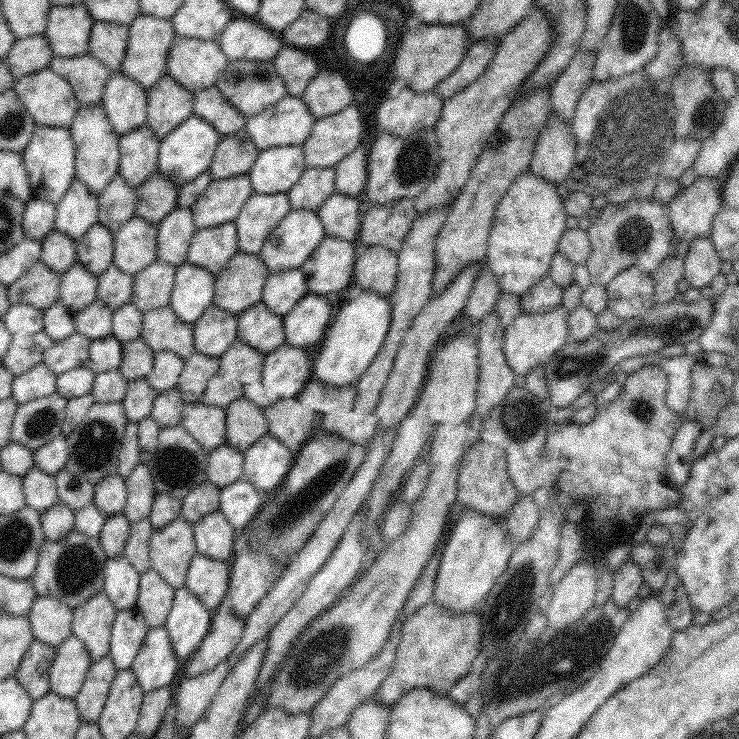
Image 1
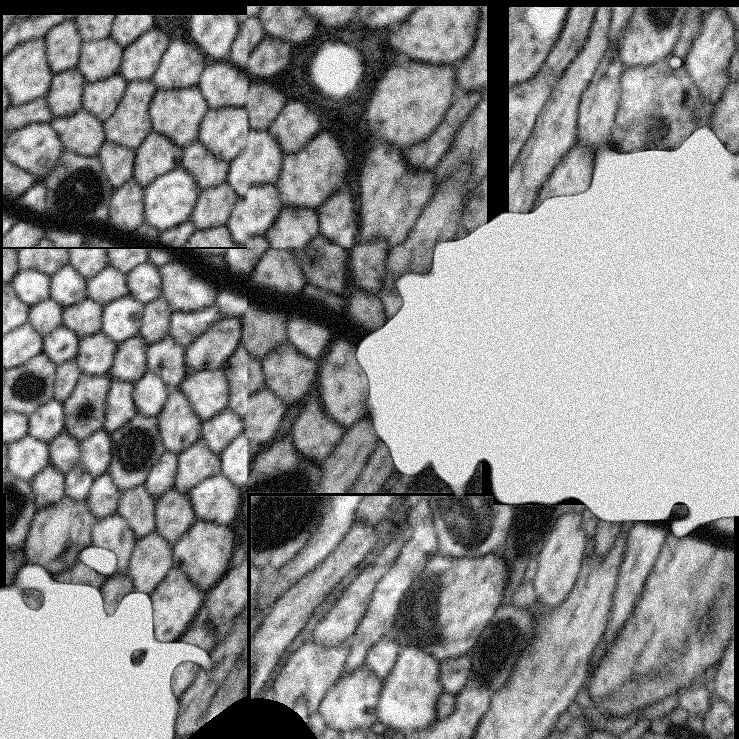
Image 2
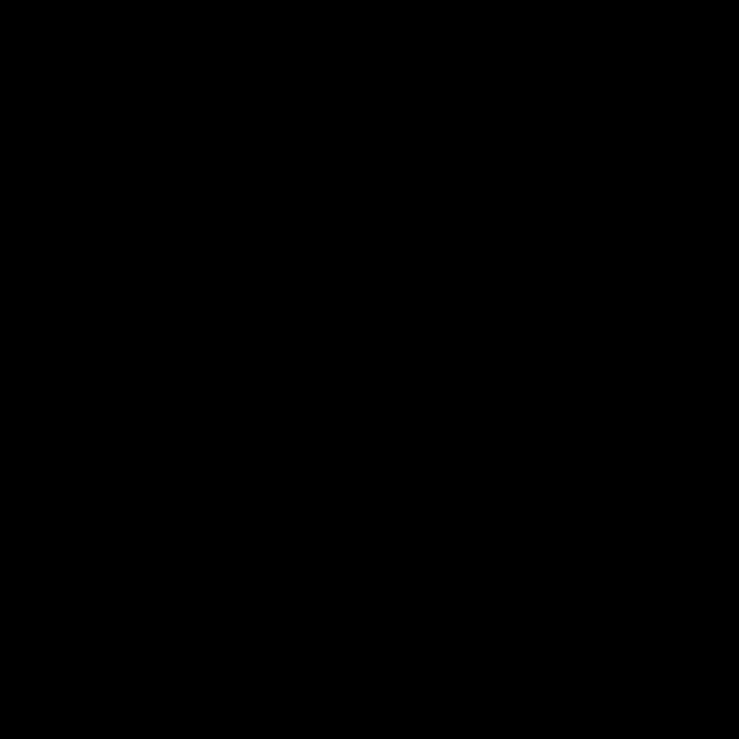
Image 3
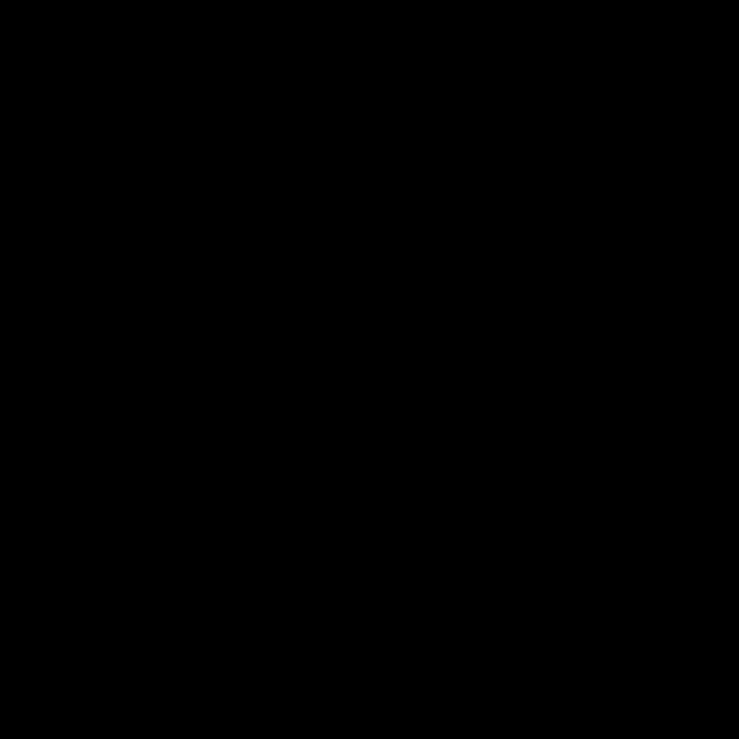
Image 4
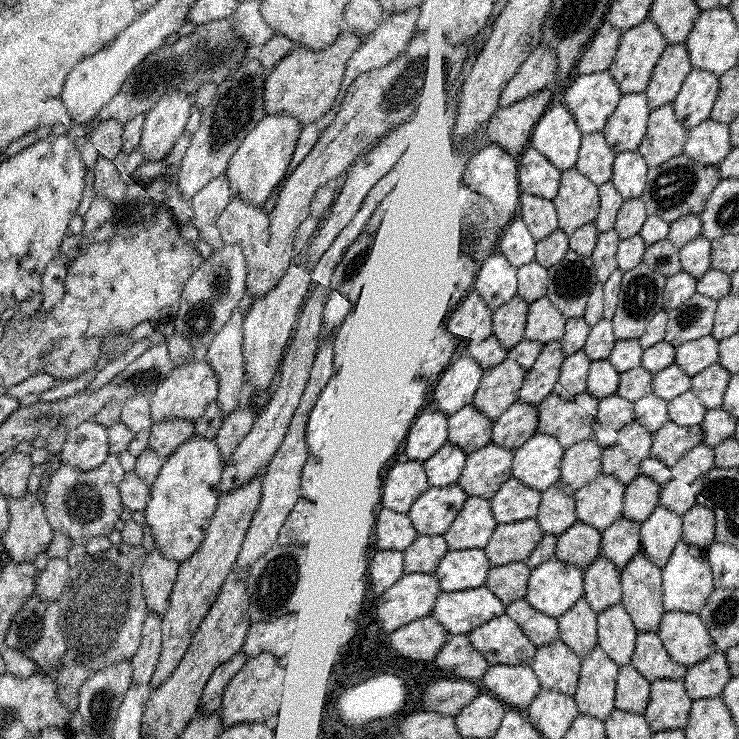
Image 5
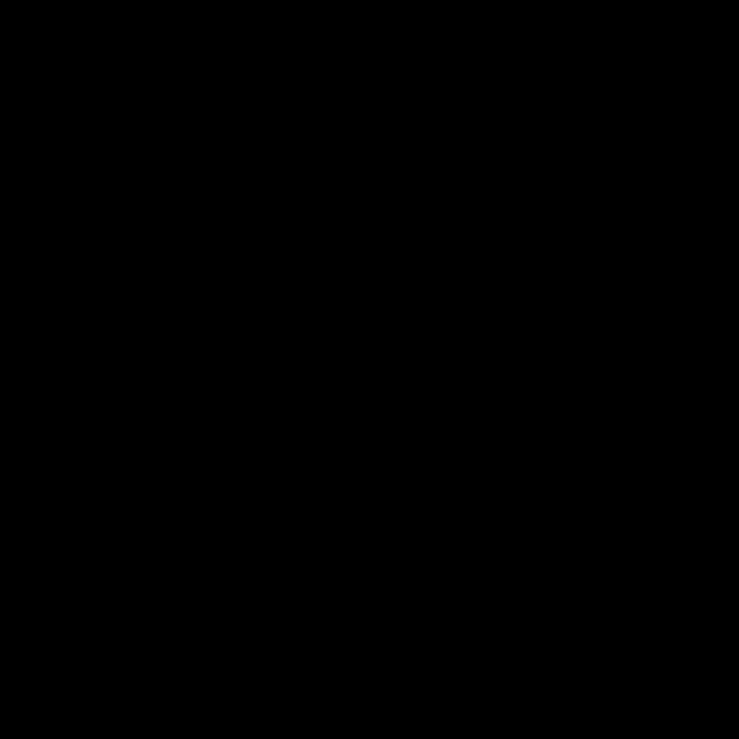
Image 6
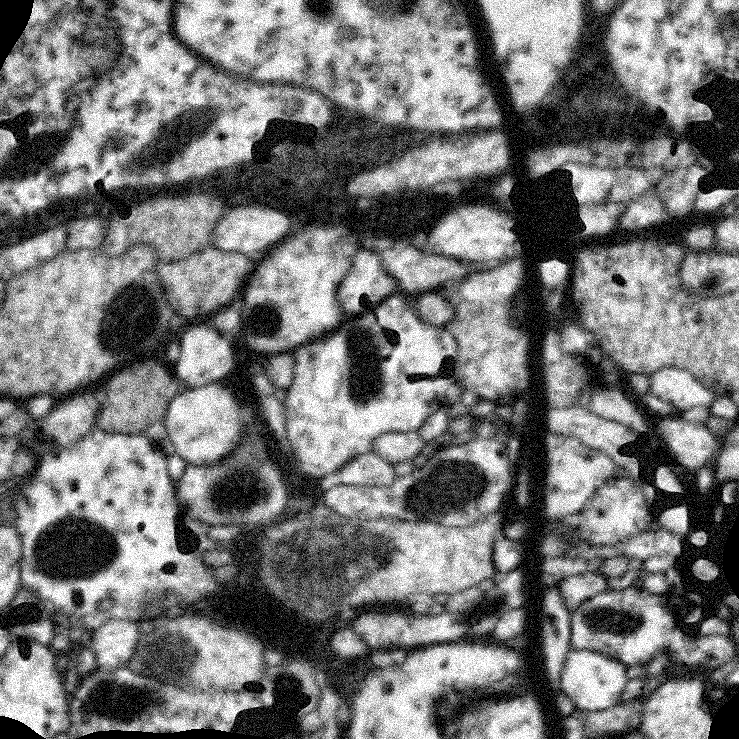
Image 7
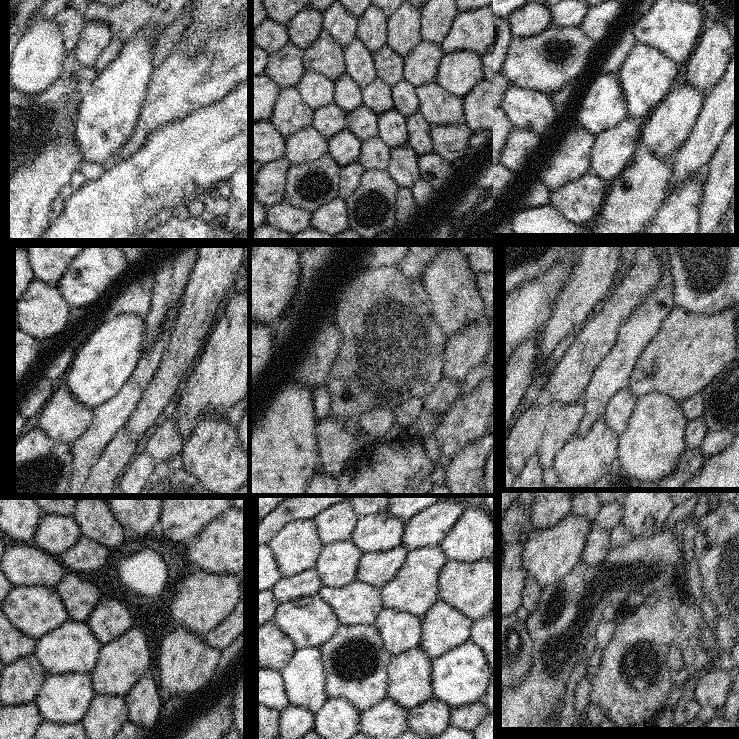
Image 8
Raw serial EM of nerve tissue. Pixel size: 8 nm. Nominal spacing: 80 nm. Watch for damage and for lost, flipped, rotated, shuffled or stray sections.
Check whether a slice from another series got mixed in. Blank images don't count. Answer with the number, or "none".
7

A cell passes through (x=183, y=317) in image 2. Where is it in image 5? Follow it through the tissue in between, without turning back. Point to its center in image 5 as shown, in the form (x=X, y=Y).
(x=548, y=364)

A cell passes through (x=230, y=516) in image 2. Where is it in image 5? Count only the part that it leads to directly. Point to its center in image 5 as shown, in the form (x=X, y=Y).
(x=538, y=214)

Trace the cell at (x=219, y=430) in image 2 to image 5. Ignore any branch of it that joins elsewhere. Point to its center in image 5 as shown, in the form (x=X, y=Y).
(x=532, y=282)

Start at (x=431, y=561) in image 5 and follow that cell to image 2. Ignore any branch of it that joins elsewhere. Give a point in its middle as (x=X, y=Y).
(x=295, y=226)

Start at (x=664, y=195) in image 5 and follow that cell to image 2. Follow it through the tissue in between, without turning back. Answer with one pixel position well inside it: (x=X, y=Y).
(x=57, y=538)

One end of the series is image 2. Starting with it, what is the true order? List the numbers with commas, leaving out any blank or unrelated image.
2, 8, 1, 5

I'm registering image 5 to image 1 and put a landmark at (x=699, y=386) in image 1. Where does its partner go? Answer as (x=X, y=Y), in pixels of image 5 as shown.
(x=25, y=364)

